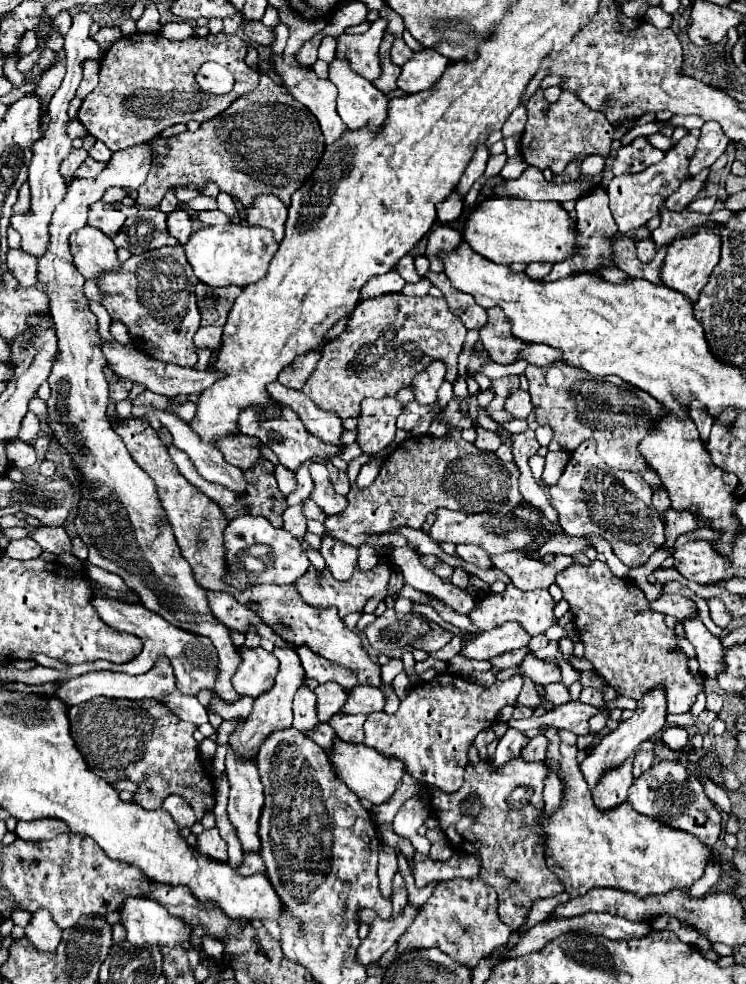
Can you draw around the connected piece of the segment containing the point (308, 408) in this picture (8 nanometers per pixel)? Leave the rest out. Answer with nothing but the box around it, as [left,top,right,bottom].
[267,381,343,447]

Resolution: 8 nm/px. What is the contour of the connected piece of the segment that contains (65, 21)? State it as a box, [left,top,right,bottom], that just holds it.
[53,11,71,35]

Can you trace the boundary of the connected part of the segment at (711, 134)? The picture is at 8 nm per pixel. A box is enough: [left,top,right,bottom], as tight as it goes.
[687,121,729,175]

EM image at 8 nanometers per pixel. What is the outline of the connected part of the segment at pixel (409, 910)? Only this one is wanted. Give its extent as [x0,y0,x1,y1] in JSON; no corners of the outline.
[357,905,419,965]

